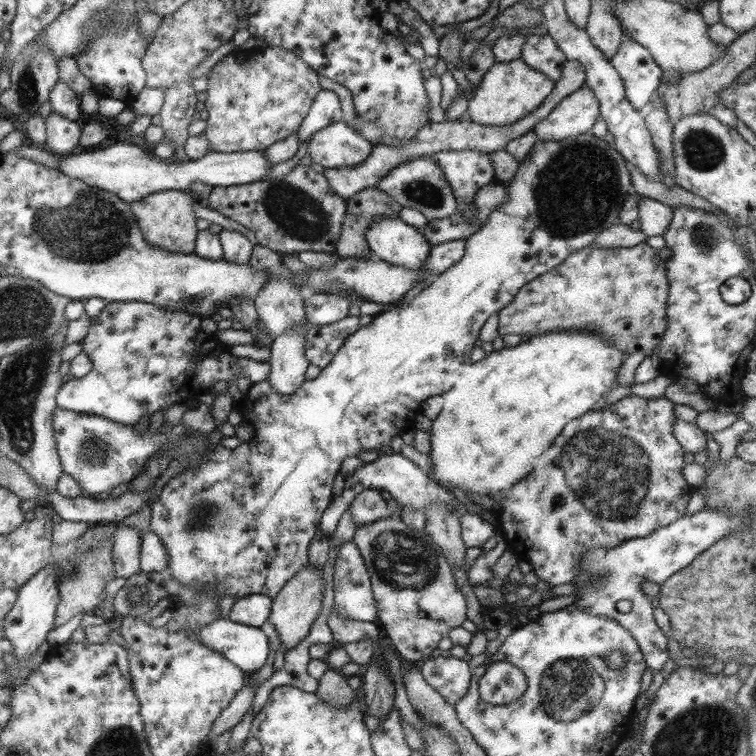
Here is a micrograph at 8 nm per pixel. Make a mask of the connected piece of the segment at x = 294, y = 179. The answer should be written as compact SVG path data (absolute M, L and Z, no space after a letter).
M295 166L281 178L259 180L245 186L213 188L207 206L219 214L249 228L259 246L265 246L277 254L293 252L335 252L341 224L345 218L345 200L339 198L323 174L313 172L309 166Z

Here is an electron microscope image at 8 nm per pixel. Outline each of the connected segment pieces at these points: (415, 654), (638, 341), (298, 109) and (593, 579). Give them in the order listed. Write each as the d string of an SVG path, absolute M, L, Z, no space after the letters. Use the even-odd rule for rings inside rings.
M381 518L371 524L363 524L355 530L351 542L357 546L365 568L369 570L371 578L371 590L373 590L373 602L377 608L377 622L385 630L385 636L393 644L395 652L401 660L423 660L431 656L431 650L437 648L437 642L441 638L449 636L451 628L457 628L463 624L465 618L465 598L455 586L451 566L445 560L445 554L441 546L437 546L425 530L413 530L407 528L399 518Z
M639 244L631 248L601 248L587 246L579 252L569 254L559 266L537 276L535 280L521 286L513 302L509 302L503 310L497 312L497 338L503 336L539 336L547 332L563 332L563 330L579 330L593 332L601 336L609 346L621 350L625 358L633 352L643 352L651 356L653 346L659 344L665 332L665 306L667 306L667 272L665 260L659 258L659 250Z
M265 48L257 52L257 70L249 70L253 60L233 58L229 52L221 58L207 76L205 110L209 114L205 136L211 152L263 152L271 144L295 134L309 114L309 108L319 94L317 72L311 70L297 54L283 48Z
M703 508L691 516L683 516L671 522L669 526L661 526L645 538L631 538L613 548L595 546L583 556L577 578L569 582L569 586L577 588L575 594L571 594L573 598L577 598L577 602L571 606L595 616L611 618L619 626L629 630L643 652L645 666L655 674L669 660L669 642L653 620L653 606L649 598L641 594L641 582L663 584L667 578L687 568L695 560L695 556L701 556L705 550L709 550L709 546L715 546L719 540L731 536L733 532L741 532L745 526L749 526L747 514L739 516L723 508ZM619 600L631 602L631 610L627 614L615 610L615 604Z

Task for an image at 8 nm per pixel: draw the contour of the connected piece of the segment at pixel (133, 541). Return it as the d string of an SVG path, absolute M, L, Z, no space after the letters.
M119 524L115 530L113 542L113 560L115 560L115 574L119 578L129 578L141 572L141 532L129 526Z

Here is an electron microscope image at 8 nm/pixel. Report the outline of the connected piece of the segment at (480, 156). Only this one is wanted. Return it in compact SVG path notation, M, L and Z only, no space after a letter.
M459 150L437 152L429 158L437 164L437 168L443 170L445 182L449 182L451 194L457 204L457 214L473 222L477 190L495 180L489 154L477 150Z

